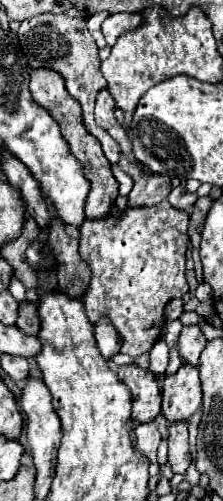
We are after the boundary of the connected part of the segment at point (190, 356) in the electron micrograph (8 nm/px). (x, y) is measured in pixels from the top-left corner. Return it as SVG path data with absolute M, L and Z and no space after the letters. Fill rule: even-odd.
M187 325L181 331L179 337L179 355L191 363L191 365L199 365L199 355L205 349L207 339L203 335L203 331L199 329L199 325Z

